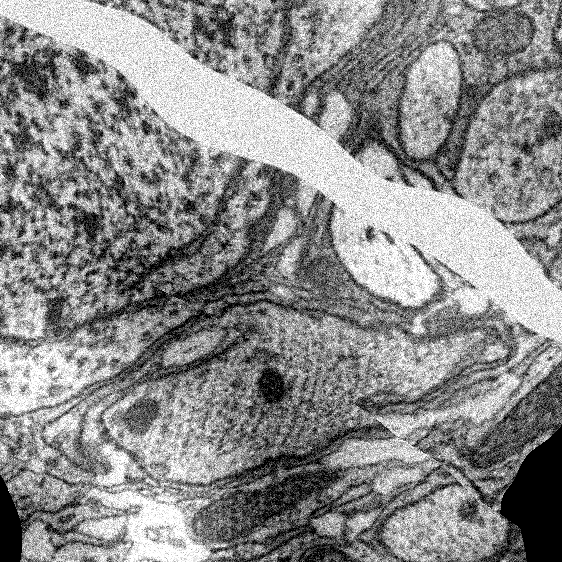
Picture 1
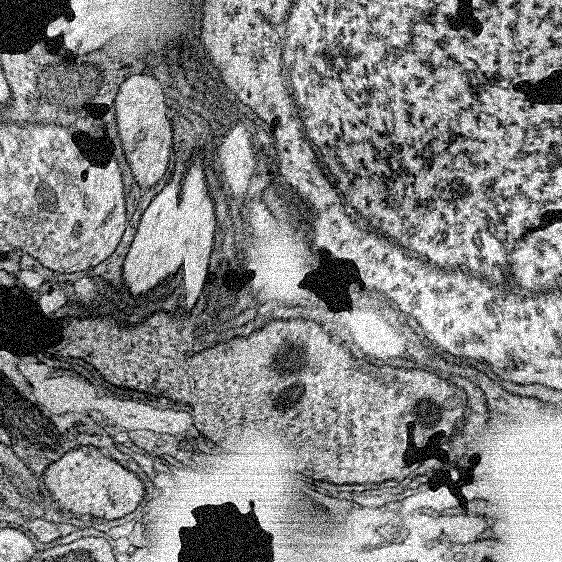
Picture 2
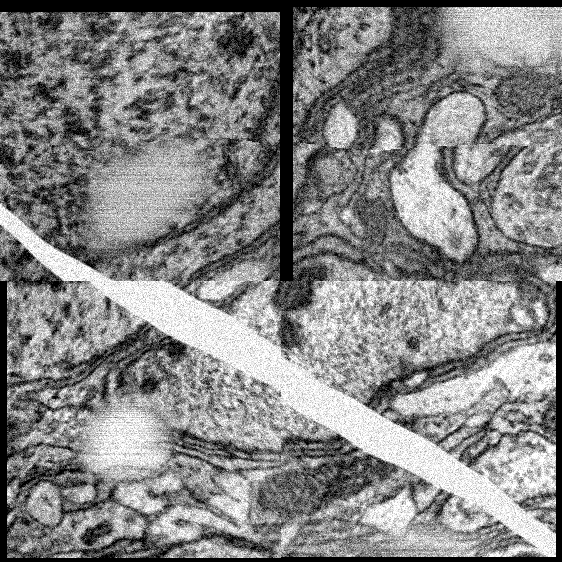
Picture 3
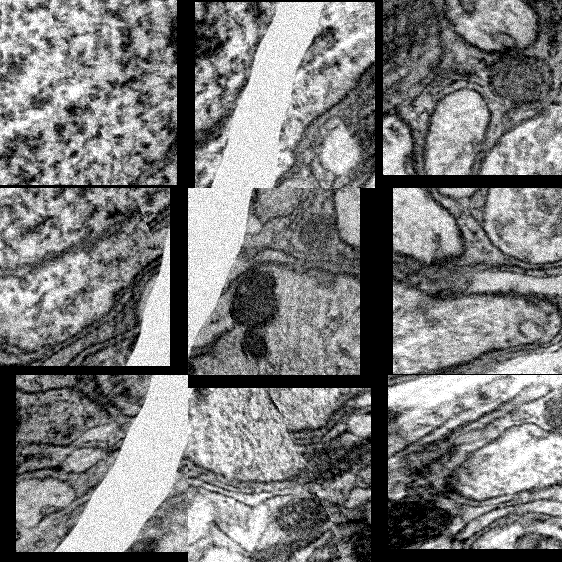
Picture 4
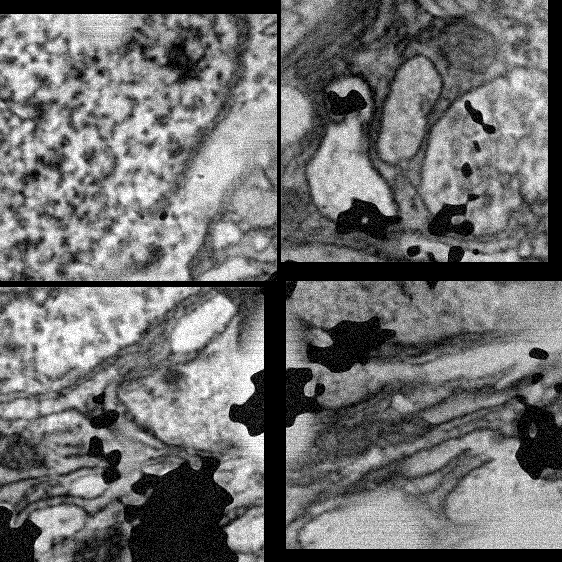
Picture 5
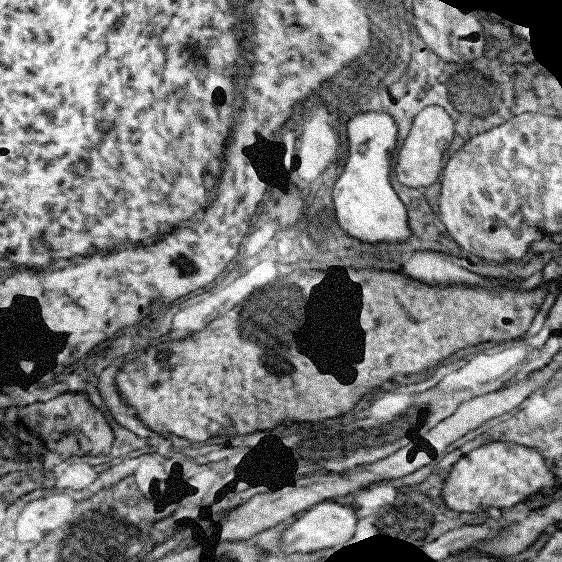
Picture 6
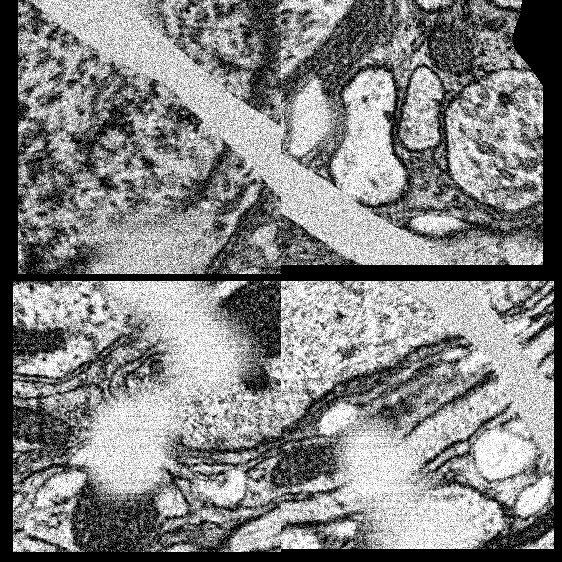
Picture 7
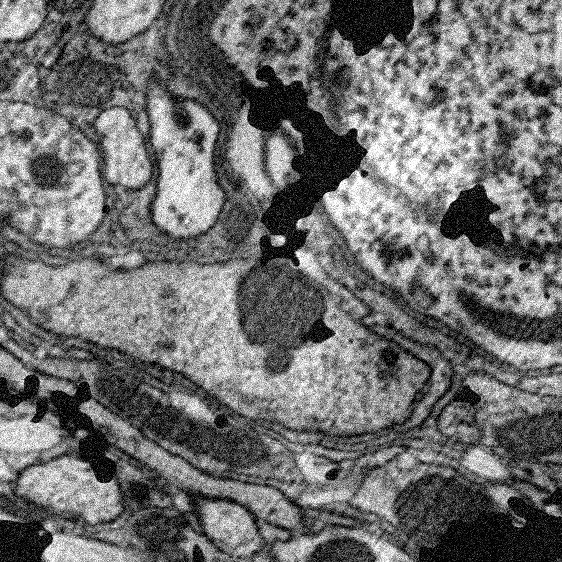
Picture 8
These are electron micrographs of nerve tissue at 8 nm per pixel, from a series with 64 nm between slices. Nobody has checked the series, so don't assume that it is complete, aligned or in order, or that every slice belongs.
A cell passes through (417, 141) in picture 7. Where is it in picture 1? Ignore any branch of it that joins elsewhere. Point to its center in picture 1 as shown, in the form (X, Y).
(433, 91)

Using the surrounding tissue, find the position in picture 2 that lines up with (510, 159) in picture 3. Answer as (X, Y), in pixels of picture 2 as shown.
(118, 161)

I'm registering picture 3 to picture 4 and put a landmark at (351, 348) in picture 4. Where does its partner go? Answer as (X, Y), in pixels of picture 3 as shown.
(416, 334)

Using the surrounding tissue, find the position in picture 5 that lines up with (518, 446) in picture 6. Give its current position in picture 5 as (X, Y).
(507, 437)

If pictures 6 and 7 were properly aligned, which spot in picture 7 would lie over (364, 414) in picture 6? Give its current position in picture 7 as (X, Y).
(316, 427)

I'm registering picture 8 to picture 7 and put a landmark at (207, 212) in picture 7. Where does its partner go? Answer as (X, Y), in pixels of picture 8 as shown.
(354, 191)

